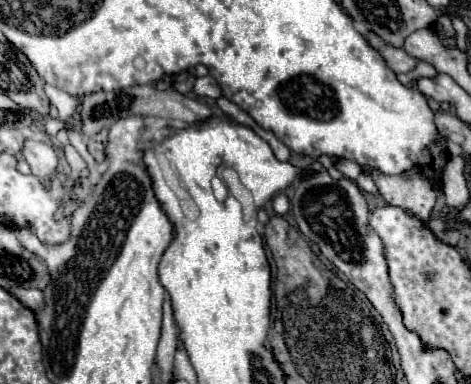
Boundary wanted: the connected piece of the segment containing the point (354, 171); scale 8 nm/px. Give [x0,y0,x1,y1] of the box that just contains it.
[336,160,362,180]

